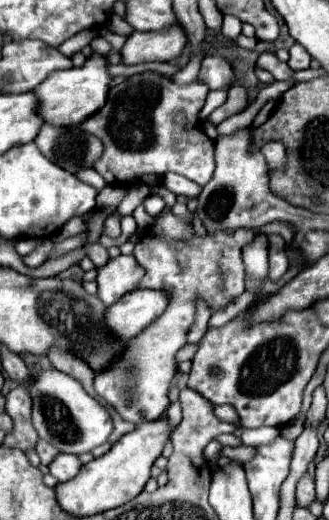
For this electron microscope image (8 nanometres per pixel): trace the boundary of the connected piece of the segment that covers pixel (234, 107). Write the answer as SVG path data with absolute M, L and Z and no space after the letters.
M236 84L236 86L232 86L232 88L228 90L228 100L210 114L210 120L212 120L214 124L220 124L222 120L226 120L226 118L230 118L230 116L234 116L234 114L240 114L240 112L246 110L246 108L248 108L246 90Z

